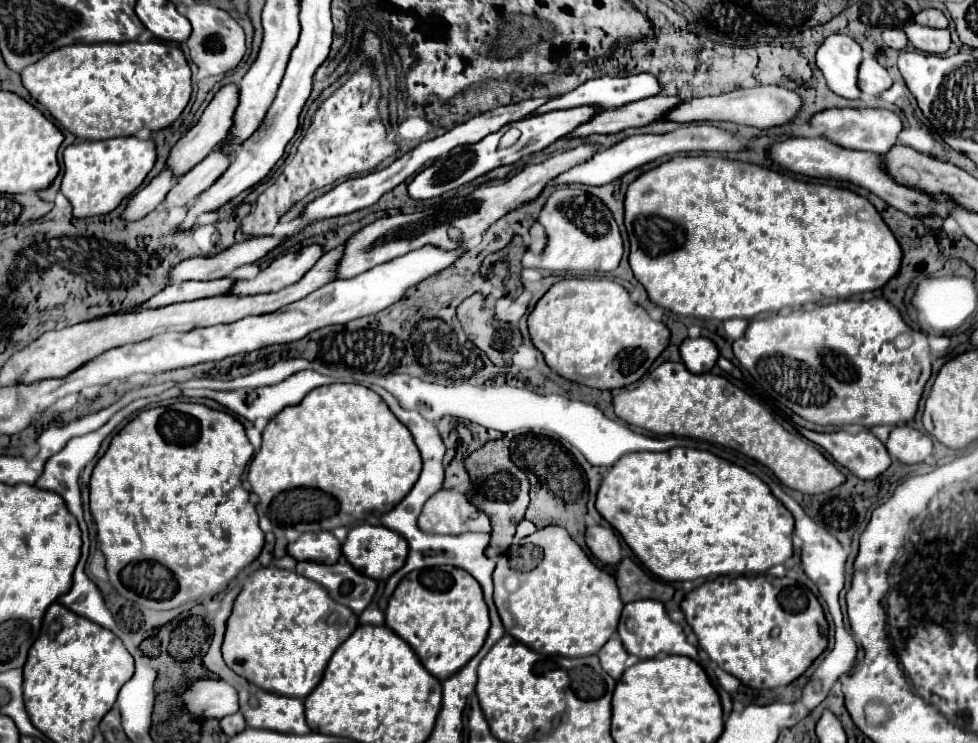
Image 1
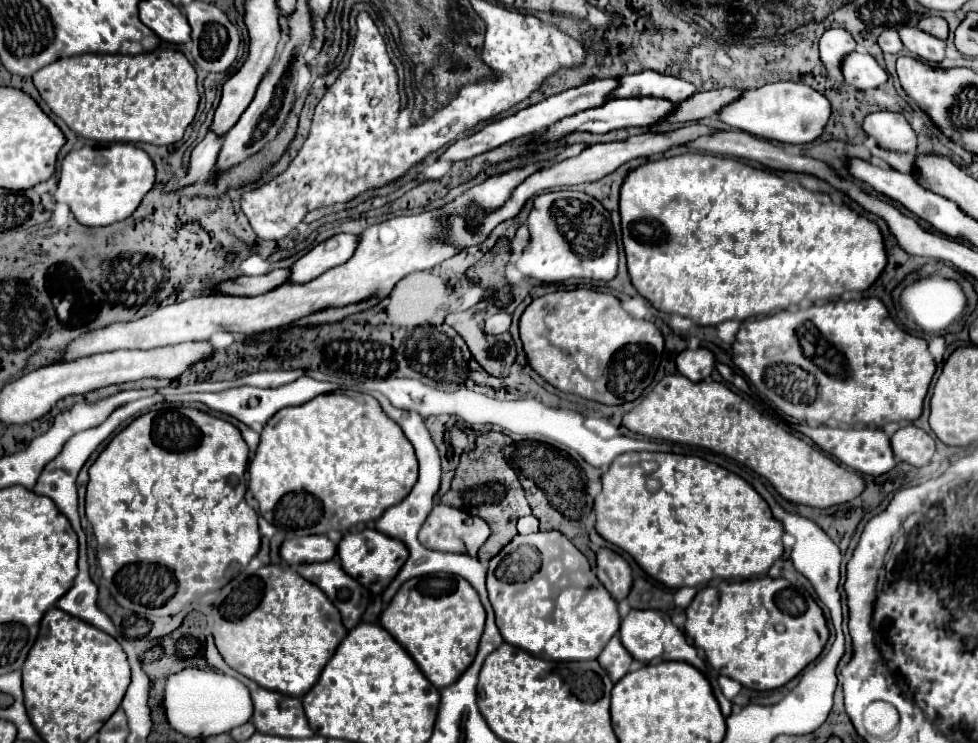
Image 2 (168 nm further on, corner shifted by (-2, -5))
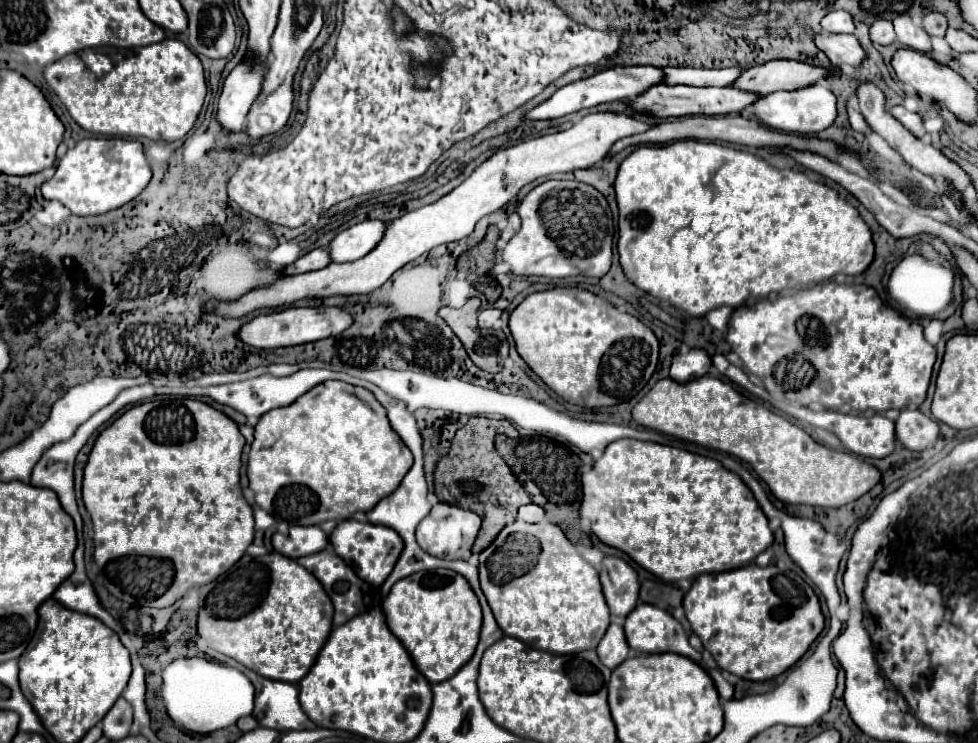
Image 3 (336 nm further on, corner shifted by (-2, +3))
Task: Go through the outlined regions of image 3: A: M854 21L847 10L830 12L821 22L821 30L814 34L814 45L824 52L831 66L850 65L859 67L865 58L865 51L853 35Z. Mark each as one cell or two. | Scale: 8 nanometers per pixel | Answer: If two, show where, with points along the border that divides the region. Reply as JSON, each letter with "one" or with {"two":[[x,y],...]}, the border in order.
{"A":{"two":[[820,31],[836,32],[852,34]]}}

